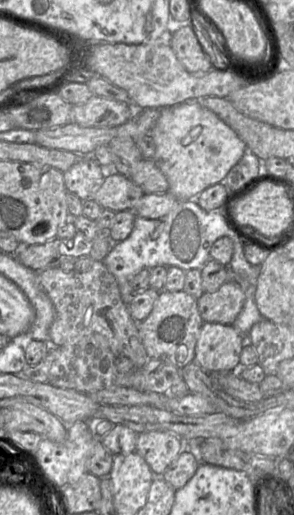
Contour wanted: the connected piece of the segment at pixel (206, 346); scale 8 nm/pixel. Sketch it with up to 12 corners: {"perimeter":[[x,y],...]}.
{"perimeter":[[204,323],[194,362],[210,374],[237,372],[246,338]]}

